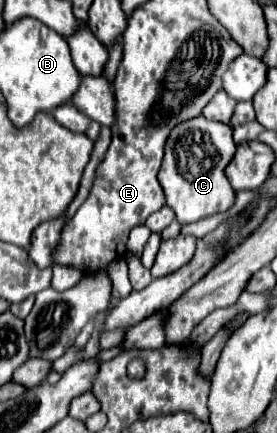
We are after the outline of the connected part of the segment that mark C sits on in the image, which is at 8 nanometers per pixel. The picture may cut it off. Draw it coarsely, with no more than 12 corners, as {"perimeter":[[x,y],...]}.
{"perimeter":[[232,128],[170,130],[158,182],[180,224],[226,212]]}

